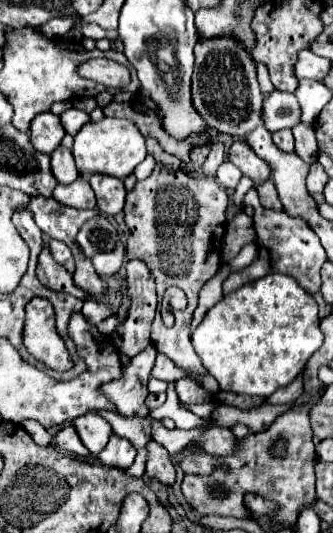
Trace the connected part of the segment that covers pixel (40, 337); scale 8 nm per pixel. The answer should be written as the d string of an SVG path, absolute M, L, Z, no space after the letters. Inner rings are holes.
M34 297L26 304L24 346L56 372L68 372L74 366L62 336L56 332L56 312L46 298Z

